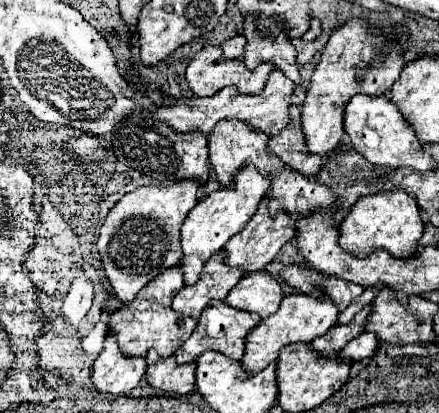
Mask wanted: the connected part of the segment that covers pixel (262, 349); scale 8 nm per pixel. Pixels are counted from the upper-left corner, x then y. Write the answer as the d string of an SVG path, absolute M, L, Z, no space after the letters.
M290 294L284 296L278 312L274 312L270 318L264 318L248 336L246 336L246 352L244 352L244 370L246 372L260 372L266 368L268 362L278 358L278 352L286 344L294 342L312 342L314 338L326 334L338 318L338 310L334 302L328 296L306 296L306 294Z

